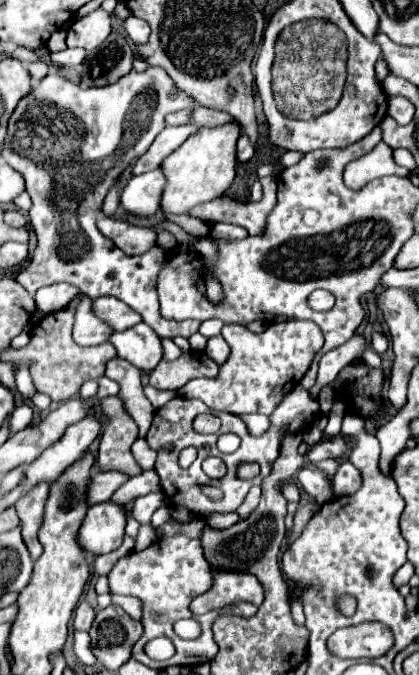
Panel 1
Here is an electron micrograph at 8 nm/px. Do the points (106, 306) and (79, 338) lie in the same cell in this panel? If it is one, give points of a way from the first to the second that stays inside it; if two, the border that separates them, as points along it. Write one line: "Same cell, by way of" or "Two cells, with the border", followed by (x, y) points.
Two cells, with the border (93, 299), (92, 309), (94, 314), (102, 321), (105, 321), (115, 330)

